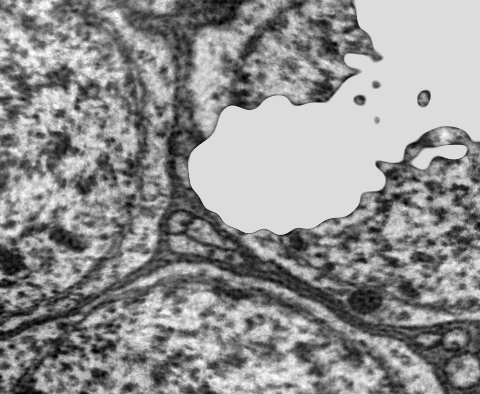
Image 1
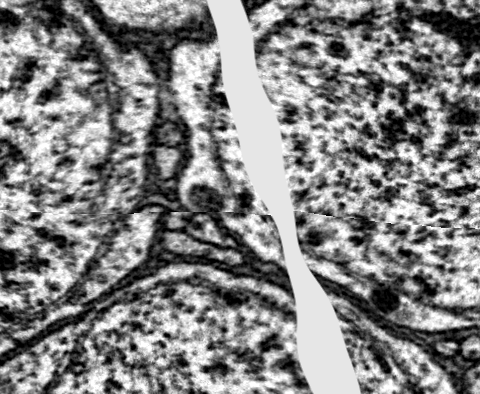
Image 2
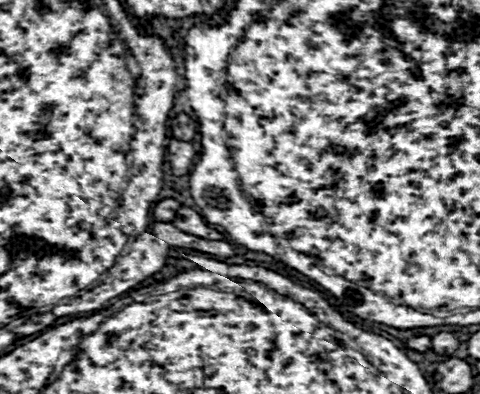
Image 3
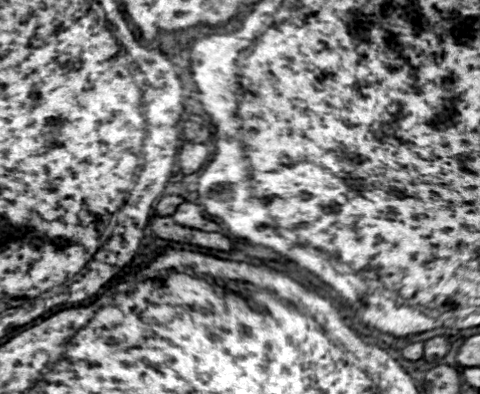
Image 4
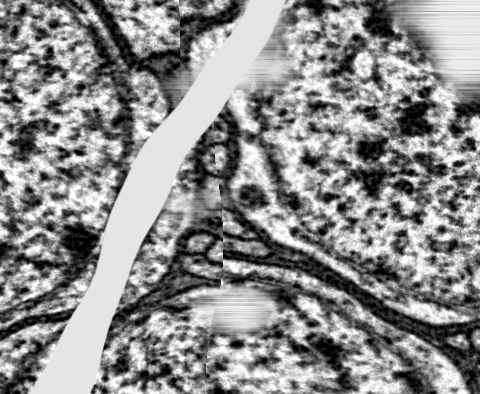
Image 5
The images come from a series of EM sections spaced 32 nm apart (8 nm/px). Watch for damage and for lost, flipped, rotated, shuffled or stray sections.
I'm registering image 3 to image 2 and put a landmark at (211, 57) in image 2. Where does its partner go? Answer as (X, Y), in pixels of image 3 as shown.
(222, 40)

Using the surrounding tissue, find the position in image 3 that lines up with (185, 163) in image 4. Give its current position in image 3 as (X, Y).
(174, 163)

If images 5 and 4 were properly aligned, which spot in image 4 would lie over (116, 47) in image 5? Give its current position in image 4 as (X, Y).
(128, 34)

